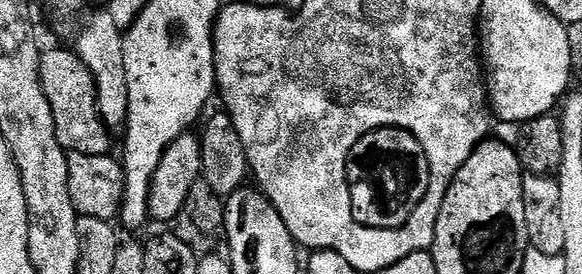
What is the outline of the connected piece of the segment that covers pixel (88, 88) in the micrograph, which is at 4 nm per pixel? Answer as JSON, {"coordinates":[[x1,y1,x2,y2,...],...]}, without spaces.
{"coordinates":[[70,47,51,48,48,52,46,49,39,58,39,82,49,102,49,110,53,112,57,142,61,142,63,151,94,156,108,155,112,151,112,133,99,117,95,83,85,62,81,62,81,58]]}

